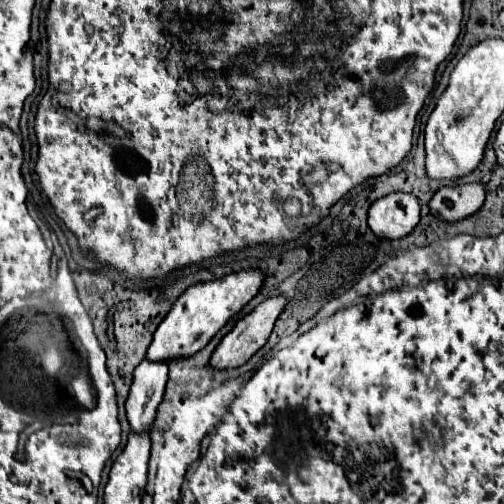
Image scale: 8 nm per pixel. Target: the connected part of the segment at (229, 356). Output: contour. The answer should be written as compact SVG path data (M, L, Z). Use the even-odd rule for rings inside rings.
M268 298L252 314L244 316L218 344L210 358L214 370L228 370L246 364L268 340L272 326L286 306L286 298Z

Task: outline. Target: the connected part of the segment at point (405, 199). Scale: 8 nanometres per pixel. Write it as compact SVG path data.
M388 194L368 210L368 226L378 238L398 240L408 236L420 220L420 204L412 194Z

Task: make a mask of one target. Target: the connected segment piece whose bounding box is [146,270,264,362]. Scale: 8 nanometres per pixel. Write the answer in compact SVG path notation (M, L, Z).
M258 270L228 274L214 282L202 282L190 286L172 306L170 314L162 320L162 324L154 332L154 340L148 348L146 358L150 362L168 362L178 358L190 358L198 350L202 350L210 338L234 316L238 314L260 290L264 274Z

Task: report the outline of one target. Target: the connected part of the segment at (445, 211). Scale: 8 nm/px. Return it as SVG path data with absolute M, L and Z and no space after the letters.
M480 182L450 188L440 188L430 200L430 214L444 222L458 222L472 216L484 204L484 186Z

